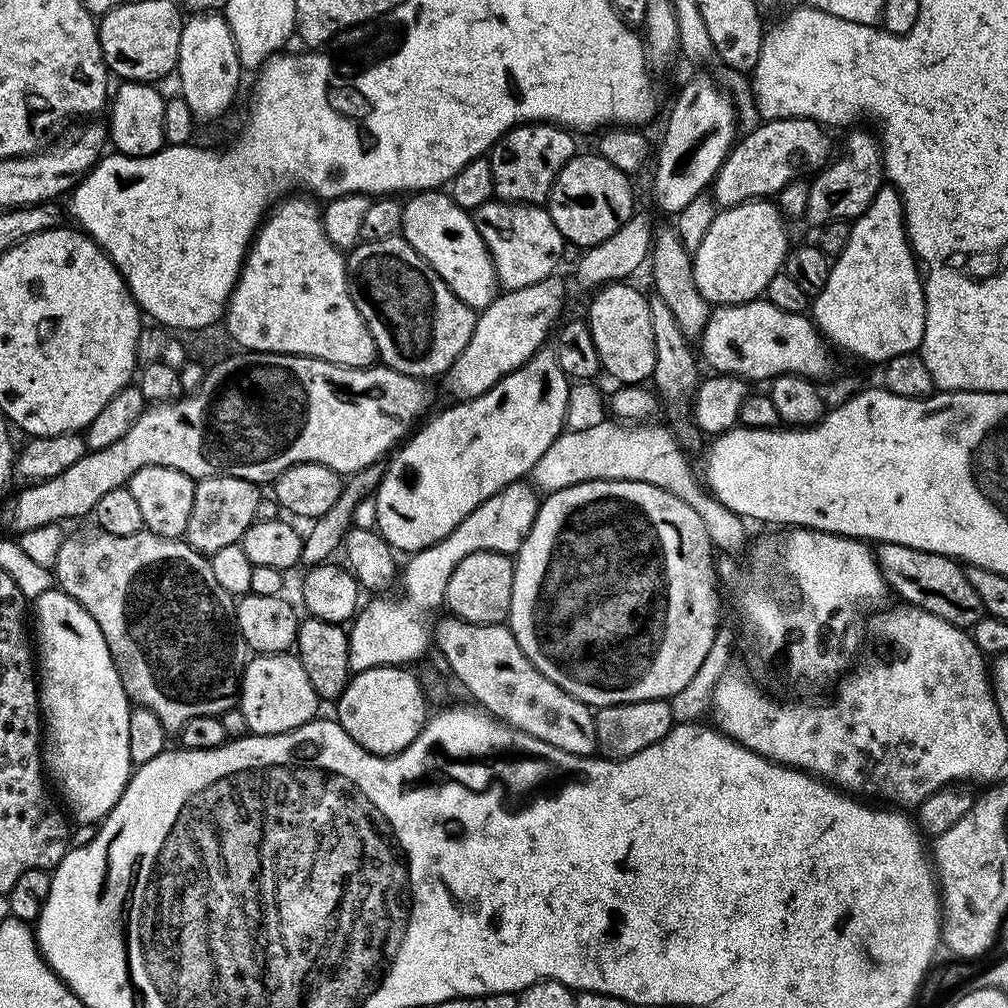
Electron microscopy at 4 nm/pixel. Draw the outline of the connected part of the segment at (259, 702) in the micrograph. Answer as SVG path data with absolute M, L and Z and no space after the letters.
M283 652L256 654L245 663L240 677L238 707L242 714L246 714L249 733L273 736L292 732L317 719L316 704L318 697L314 686L310 686L310 678L306 678L306 670L302 670L302 662L295 655Z

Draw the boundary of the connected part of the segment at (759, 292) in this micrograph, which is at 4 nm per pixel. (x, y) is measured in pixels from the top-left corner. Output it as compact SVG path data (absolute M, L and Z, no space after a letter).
M768 198L747 200L745 204L735 204L733 208L717 211L714 222L710 222L710 230L706 230L706 238L702 238L692 256L694 282L702 298L706 298L709 305L723 306L744 304L747 300L763 297L770 280L782 272L784 260L788 256L790 241L788 228L784 223L786 223L784 213Z

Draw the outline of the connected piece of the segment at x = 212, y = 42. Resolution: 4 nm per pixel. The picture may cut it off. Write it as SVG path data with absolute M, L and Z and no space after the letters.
M206 11L193 13L189 17L184 20L182 37L179 43L179 62L176 71L176 79L178 78L180 84L178 92L186 102L188 113L193 119L214 120L222 115L233 102L244 69L240 64L240 55L237 53L236 43L230 34L228 21L221 13Z

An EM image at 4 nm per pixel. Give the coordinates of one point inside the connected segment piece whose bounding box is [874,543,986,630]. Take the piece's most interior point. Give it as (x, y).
(927, 580)

